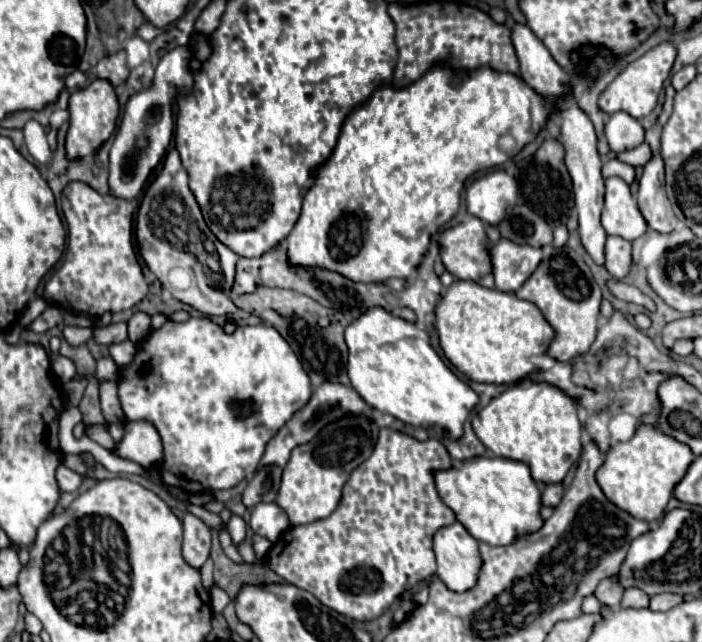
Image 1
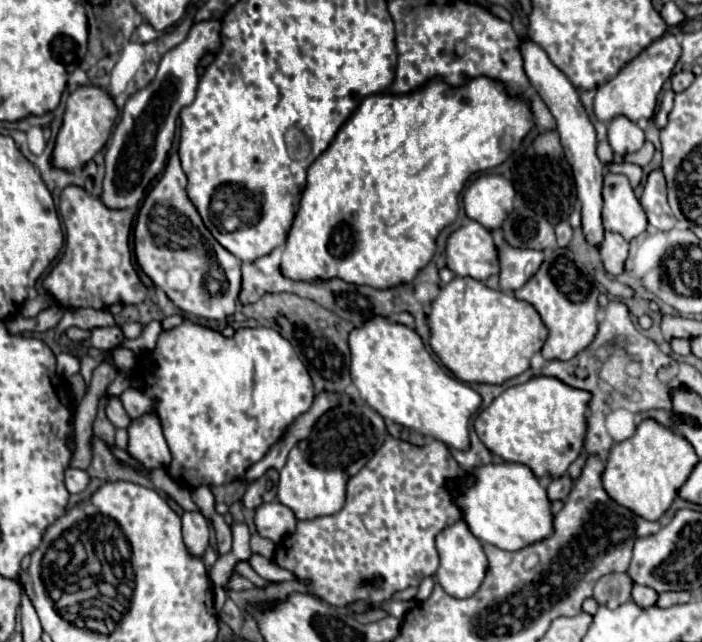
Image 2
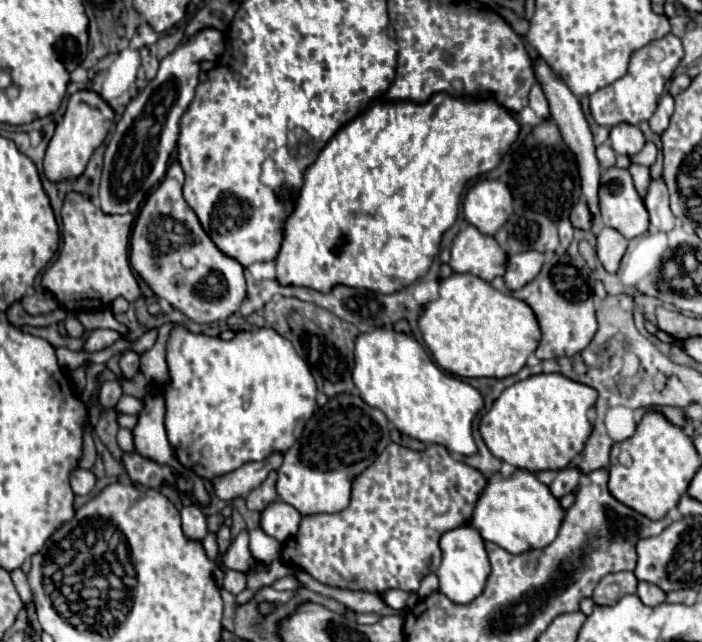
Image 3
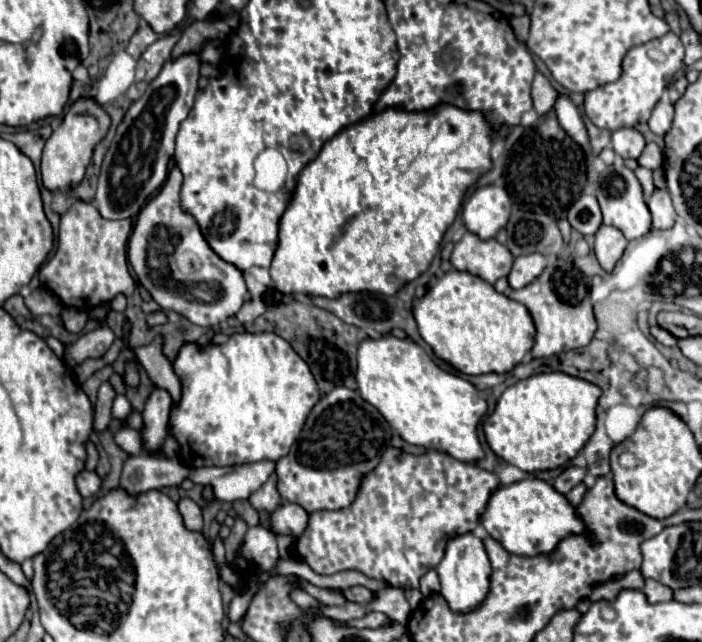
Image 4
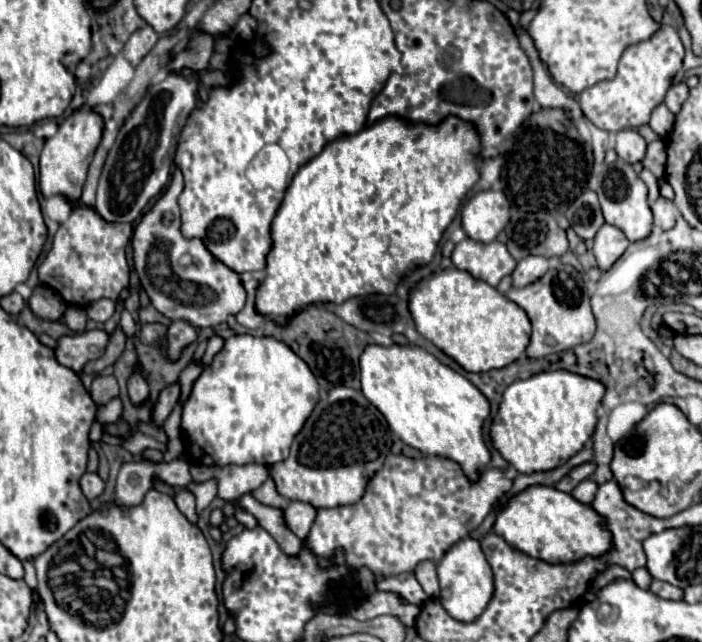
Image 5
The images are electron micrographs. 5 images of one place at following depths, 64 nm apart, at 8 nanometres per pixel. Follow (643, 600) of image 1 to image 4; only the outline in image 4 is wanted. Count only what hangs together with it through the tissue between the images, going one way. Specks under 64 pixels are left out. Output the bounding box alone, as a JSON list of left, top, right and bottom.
[642,580,672,604]

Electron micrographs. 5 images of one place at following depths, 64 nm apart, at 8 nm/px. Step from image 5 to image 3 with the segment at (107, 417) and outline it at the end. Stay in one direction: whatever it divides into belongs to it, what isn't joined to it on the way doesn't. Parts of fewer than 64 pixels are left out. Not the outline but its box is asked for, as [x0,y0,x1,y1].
[116,396,144,414]

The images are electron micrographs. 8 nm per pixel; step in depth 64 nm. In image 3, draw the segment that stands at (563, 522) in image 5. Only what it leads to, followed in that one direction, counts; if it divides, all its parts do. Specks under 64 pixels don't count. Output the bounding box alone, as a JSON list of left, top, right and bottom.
[470,470,564,554]

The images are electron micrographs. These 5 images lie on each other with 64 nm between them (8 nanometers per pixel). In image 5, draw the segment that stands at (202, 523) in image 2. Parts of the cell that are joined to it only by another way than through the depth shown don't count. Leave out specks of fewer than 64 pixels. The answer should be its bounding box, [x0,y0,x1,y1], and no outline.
[174,490,198,524]

